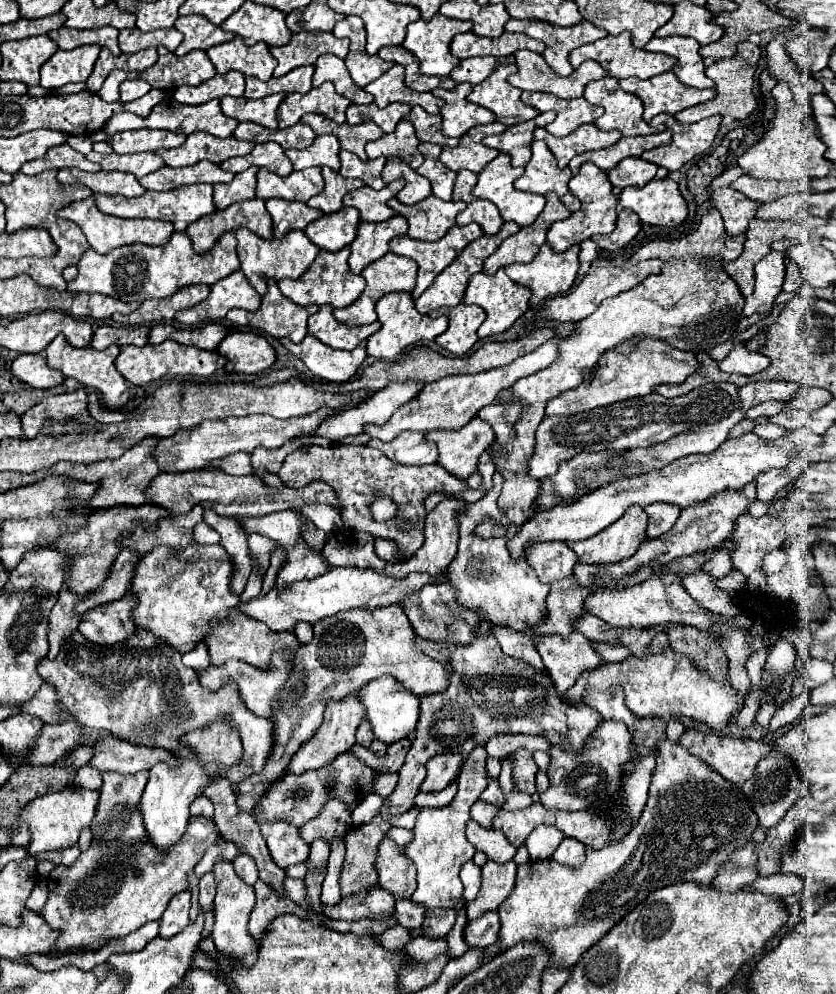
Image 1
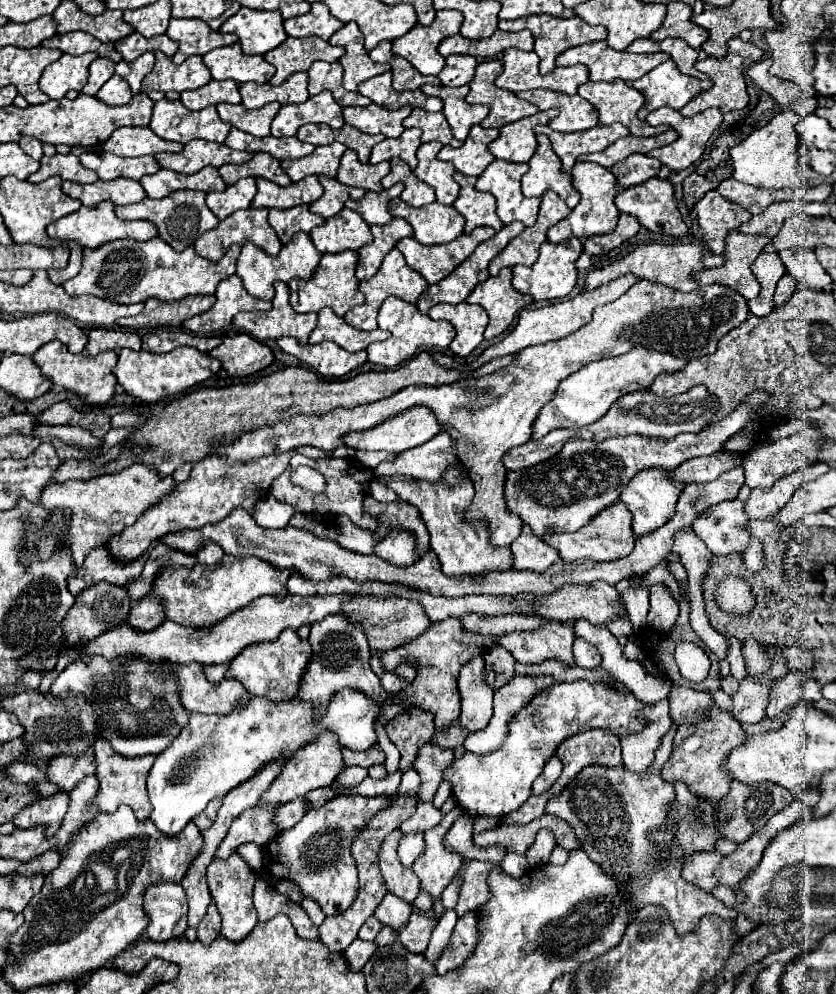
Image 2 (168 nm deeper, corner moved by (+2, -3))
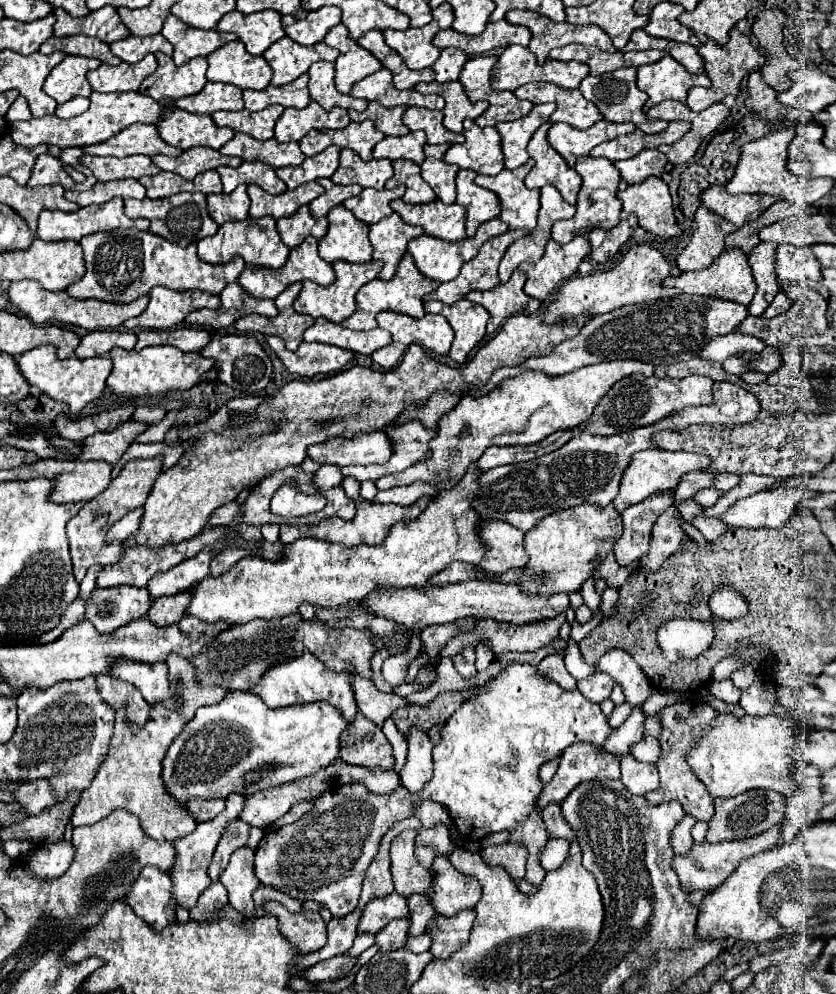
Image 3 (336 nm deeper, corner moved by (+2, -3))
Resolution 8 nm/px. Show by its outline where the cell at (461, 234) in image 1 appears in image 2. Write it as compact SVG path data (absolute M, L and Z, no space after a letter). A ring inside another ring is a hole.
M475 228L471 234L461 234L457 240L435 246L423 246L411 236L399 240L395 248L405 256L407 264L427 280L427 284L437 284L493 234L493 228Z

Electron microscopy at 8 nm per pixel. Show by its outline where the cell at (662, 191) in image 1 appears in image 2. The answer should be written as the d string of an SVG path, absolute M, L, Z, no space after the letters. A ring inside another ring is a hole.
M651 178L643 184L625 188L623 192L619 192L615 196L615 206L619 208L619 212L633 214L651 232L661 232L661 234L667 234L667 236L683 236L687 232L687 224L683 222L683 216L677 208L677 202L675 202L675 196L673 196L673 186L671 186L669 180Z

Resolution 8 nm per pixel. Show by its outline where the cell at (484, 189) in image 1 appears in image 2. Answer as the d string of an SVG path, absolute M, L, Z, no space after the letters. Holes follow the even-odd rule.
M493 160L477 178L477 190L495 196L497 216L503 220L503 224L519 220L525 226L533 226L537 220L541 198L525 198L521 194L521 176L527 170L529 164Z

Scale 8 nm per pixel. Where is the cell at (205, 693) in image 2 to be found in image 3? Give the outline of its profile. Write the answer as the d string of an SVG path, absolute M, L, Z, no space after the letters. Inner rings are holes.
M115 660L109 668L109 676L139 688L141 696L149 702L163 702L167 708L175 708L171 684L167 680L167 664L141 664L135 660Z

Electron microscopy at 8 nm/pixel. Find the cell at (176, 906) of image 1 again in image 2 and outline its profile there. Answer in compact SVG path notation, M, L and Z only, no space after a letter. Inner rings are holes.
M155 884L151 888L147 888L149 892L145 892L145 912L149 914L149 926L145 930L145 934L153 940L153 942L165 942L169 938L179 938L185 934L187 930L187 898L185 898L185 890L181 884Z

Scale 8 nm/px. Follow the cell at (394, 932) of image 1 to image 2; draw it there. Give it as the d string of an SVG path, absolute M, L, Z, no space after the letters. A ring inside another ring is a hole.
M361 938L353 940L353 944L345 950L345 958L351 966L351 970L359 970L365 966L365 962L369 960L369 956L373 954L373 950L377 950L375 942L365 942Z

